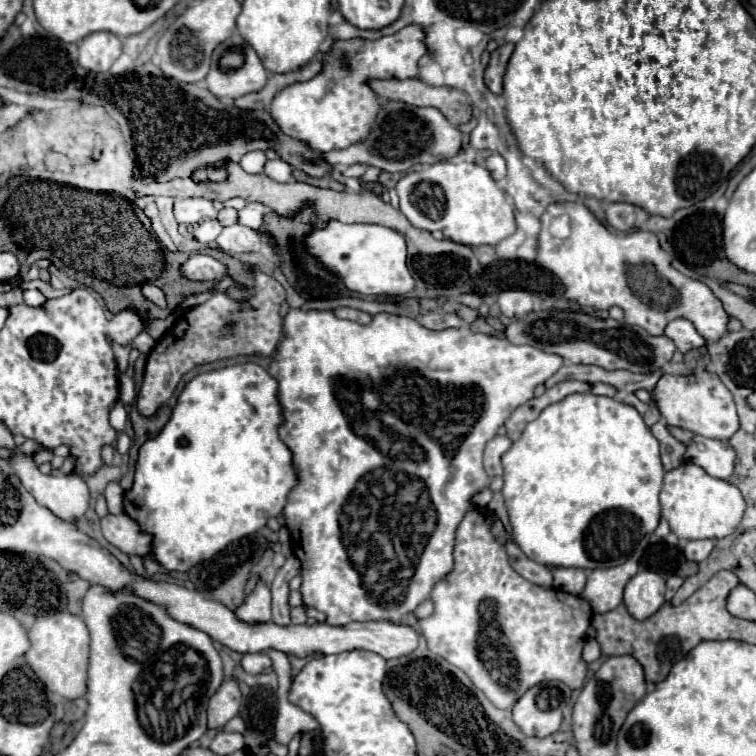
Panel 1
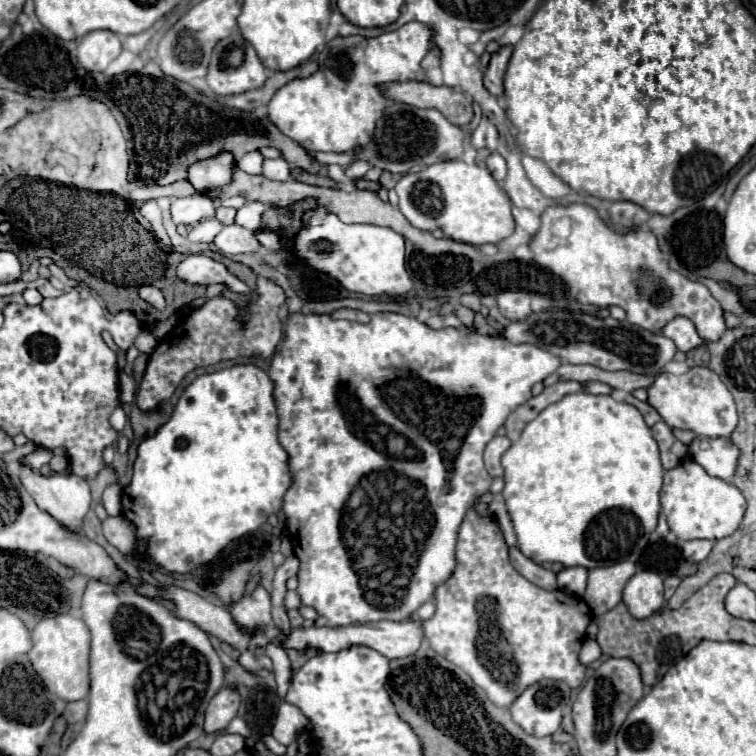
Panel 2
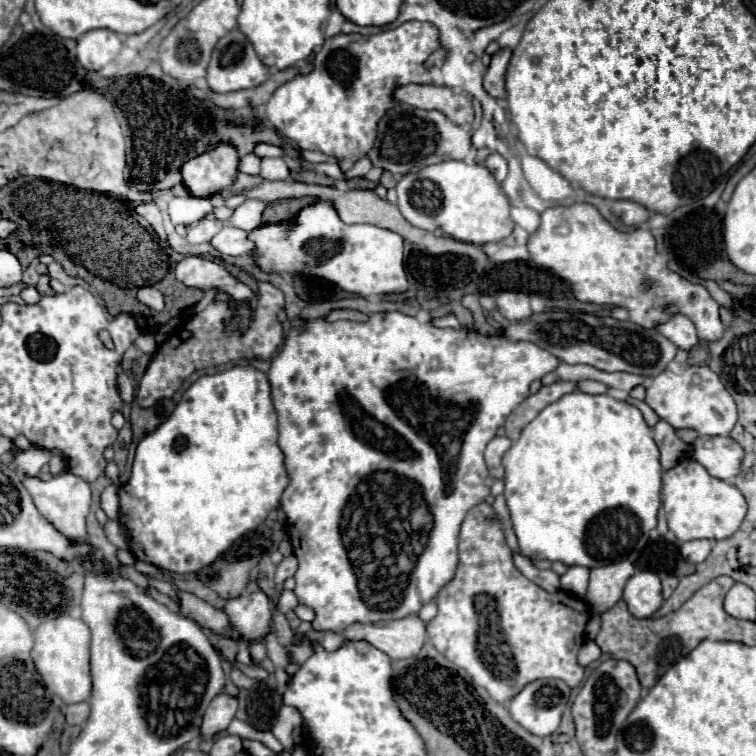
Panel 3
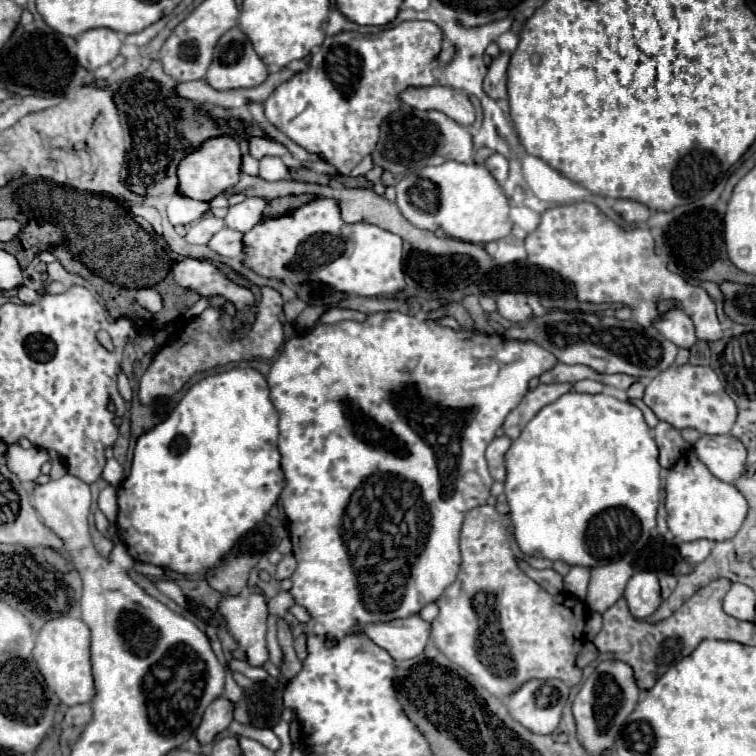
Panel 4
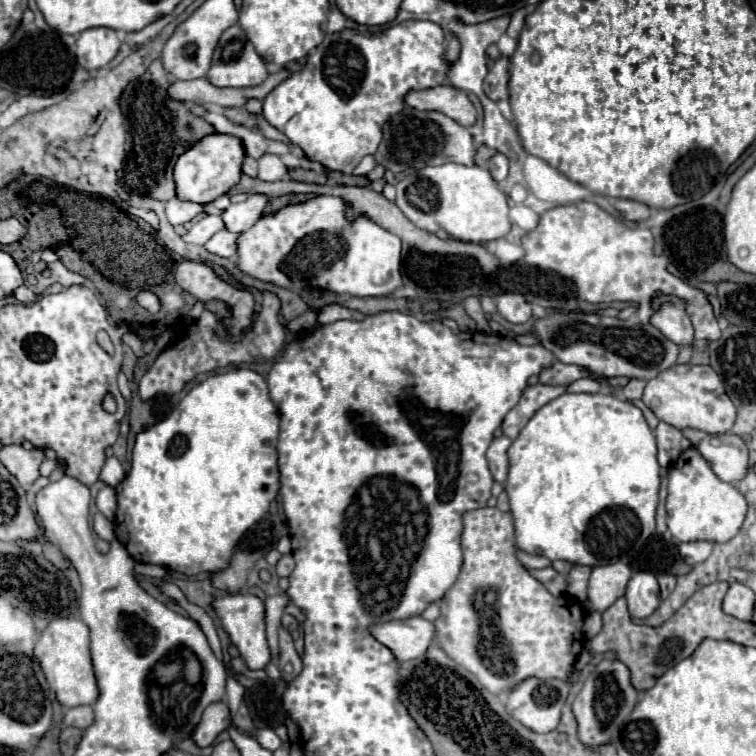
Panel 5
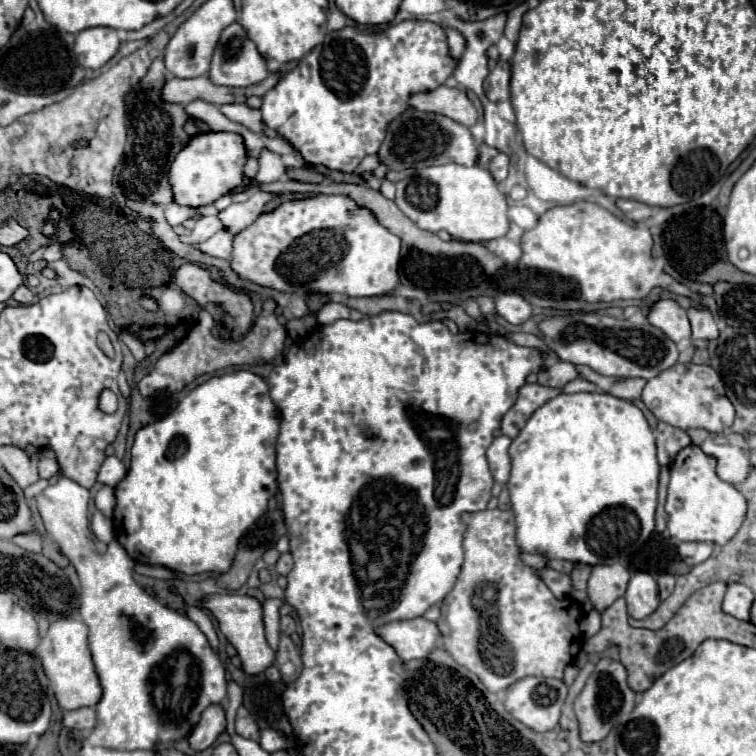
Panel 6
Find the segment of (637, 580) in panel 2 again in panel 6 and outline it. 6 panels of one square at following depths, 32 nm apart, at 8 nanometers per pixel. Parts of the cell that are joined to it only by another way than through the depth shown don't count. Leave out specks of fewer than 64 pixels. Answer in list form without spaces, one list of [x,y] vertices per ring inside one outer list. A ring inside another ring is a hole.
[[[636,572],[628,582],[624,598],[628,604],[630,618],[642,620],[642,618],[650,616],[660,604],[658,584],[656,584],[654,576],[648,572]]]

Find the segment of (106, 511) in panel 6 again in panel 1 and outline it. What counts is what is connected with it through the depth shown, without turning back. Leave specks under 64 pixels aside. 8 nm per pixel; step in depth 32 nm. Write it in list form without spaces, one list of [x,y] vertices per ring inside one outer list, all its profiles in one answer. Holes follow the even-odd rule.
[[[110,482],[104,490],[104,496],[106,496],[106,502],[108,502],[108,512],[112,514],[120,514],[124,510],[122,502],[124,502],[124,490],[118,482]]]

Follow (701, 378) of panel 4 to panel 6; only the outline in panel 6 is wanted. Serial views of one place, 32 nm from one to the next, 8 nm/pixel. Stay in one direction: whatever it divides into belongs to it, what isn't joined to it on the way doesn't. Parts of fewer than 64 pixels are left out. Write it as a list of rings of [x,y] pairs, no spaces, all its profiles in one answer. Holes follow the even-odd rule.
[[[692,362],[674,364],[672,368],[648,380],[642,392],[642,402],[658,420],[682,430],[704,428],[708,432],[722,432],[734,422],[734,406],[728,400],[724,384],[712,366],[698,366]]]

